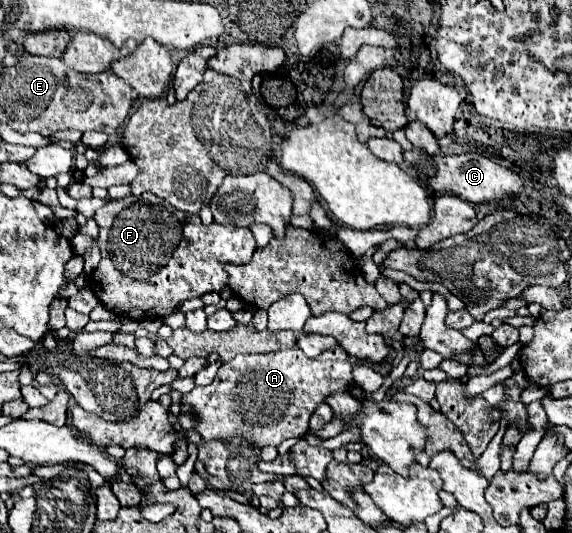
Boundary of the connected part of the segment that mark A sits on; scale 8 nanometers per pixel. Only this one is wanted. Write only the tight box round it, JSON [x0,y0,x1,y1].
[182,348,354,448]

